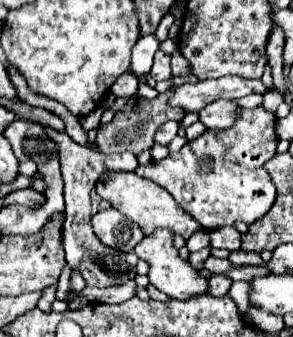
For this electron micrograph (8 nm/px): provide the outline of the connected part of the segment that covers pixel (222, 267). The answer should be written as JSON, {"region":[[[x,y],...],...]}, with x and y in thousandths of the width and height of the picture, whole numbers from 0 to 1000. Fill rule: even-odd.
{"region":[[[713,763],[700,780],[693,780],[693,804],[713,804],[720,816],[727,810],[775,810],[775,804],[788,804],[788,798],[823,798],[829,786],[795,786],[782,769],[741,769],[741,763]]]}

